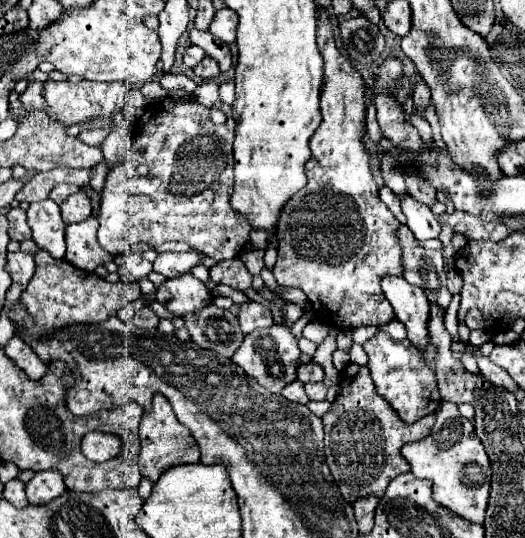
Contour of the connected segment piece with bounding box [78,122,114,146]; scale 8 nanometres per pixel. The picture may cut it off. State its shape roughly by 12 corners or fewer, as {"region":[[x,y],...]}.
{"region":[[114,122],[104,128],[82,130],[78,138],[88,146],[100,146]]}

